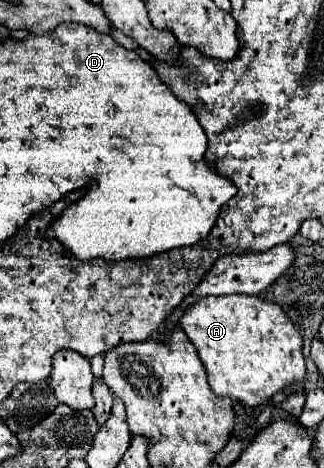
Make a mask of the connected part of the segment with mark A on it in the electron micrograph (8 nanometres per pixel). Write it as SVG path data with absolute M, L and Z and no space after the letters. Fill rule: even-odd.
M206 296L186 310L180 320L182 330L196 346L198 356L206 368L208 384L220 398L232 398L246 406L258 406L268 402L278 392L284 392L290 384L302 382L306 376L306 364L302 356L302 334L280 306L262 300L260 296Z

